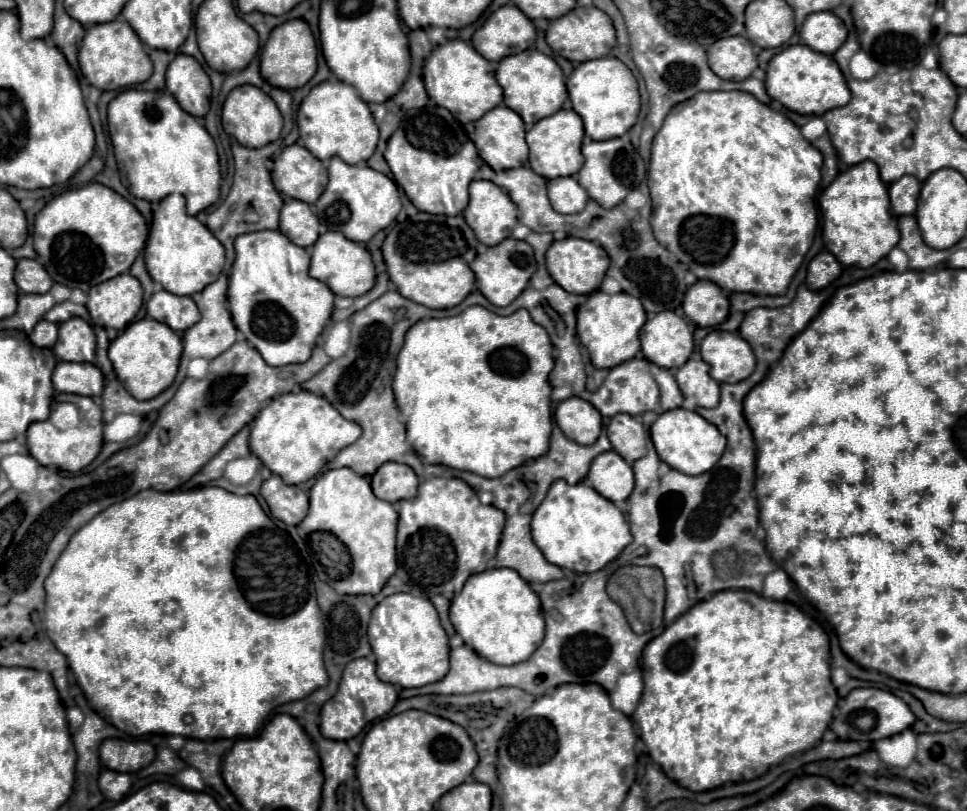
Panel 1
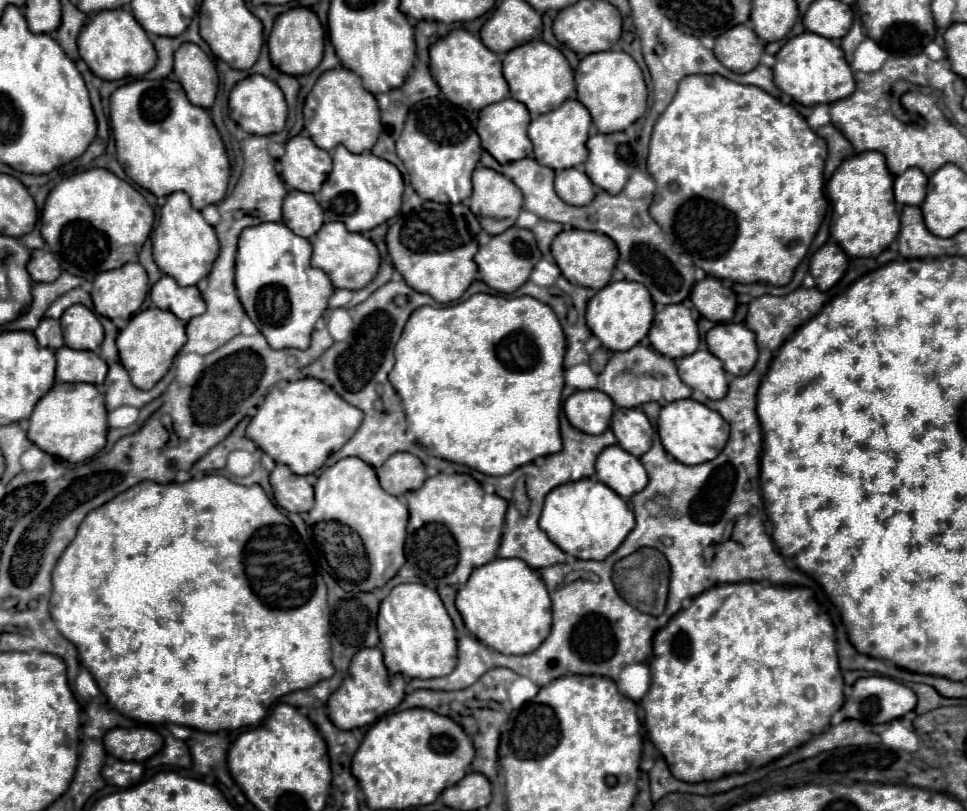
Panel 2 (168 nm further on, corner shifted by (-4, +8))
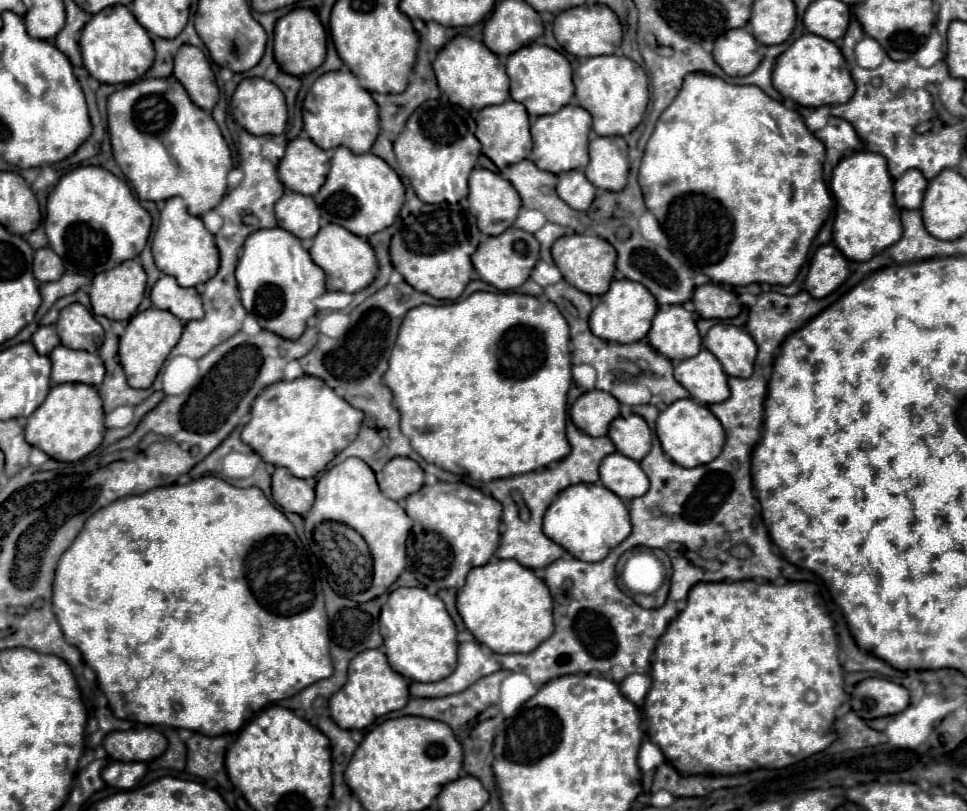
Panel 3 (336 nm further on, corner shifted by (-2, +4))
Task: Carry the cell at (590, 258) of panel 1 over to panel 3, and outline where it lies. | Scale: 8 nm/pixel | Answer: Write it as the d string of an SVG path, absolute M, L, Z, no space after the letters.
M570 235L560 237L552 247L554 263L558 265L562 277L576 289L588 293L588 295L604 295L610 287L610 281L614 277L614 265L616 265L616 249L602 237L596 235Z

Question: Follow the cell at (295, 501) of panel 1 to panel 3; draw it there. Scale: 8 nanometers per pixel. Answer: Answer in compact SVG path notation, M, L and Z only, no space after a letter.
M276 467L272 475L272 497L284 511L306 515L314 503L314 487L306 479L294 477L288 469Z

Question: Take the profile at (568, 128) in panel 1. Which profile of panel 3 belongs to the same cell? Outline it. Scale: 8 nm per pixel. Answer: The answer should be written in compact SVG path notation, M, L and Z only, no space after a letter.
M566 105L554 115L542 115L532 123L532 141L534 149L530 153L530 161L538 169L550 173L564 173L572 169L584 169L588 165L588 135L592 127L592 117L580 105Z

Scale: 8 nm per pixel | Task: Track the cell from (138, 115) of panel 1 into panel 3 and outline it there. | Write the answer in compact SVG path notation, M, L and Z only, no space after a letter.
M174 77L140 79L108 97L108 133L118 167L140 199L182 197L188 213L200 217L226 193L232 153L212 115L196 107Z

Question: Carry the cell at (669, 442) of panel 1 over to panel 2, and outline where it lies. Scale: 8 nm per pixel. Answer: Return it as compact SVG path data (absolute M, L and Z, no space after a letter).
M680 399L662 407L658 417L658 435L662 439L664 449L674 459L684 465L700 465L716 459L718 453L724 449L730 435L730 425L720 417L720 413L708 409L706 405L694 399Z

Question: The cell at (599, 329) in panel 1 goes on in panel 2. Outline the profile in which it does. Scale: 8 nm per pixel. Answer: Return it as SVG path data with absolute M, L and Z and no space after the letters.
M614 281L600 289L586 309L586 323L590 331L600 339L602 347L610 351L628 351L636 347L648 333L654 317L654 303L650 291L642 283L634 281Z

